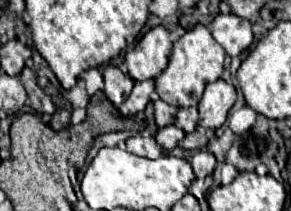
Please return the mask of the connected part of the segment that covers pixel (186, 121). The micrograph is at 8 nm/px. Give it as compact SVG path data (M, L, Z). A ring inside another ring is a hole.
M197 107L180 108L174 126L182 128L186 134L194 132L194 128L198 125L198 109Z

